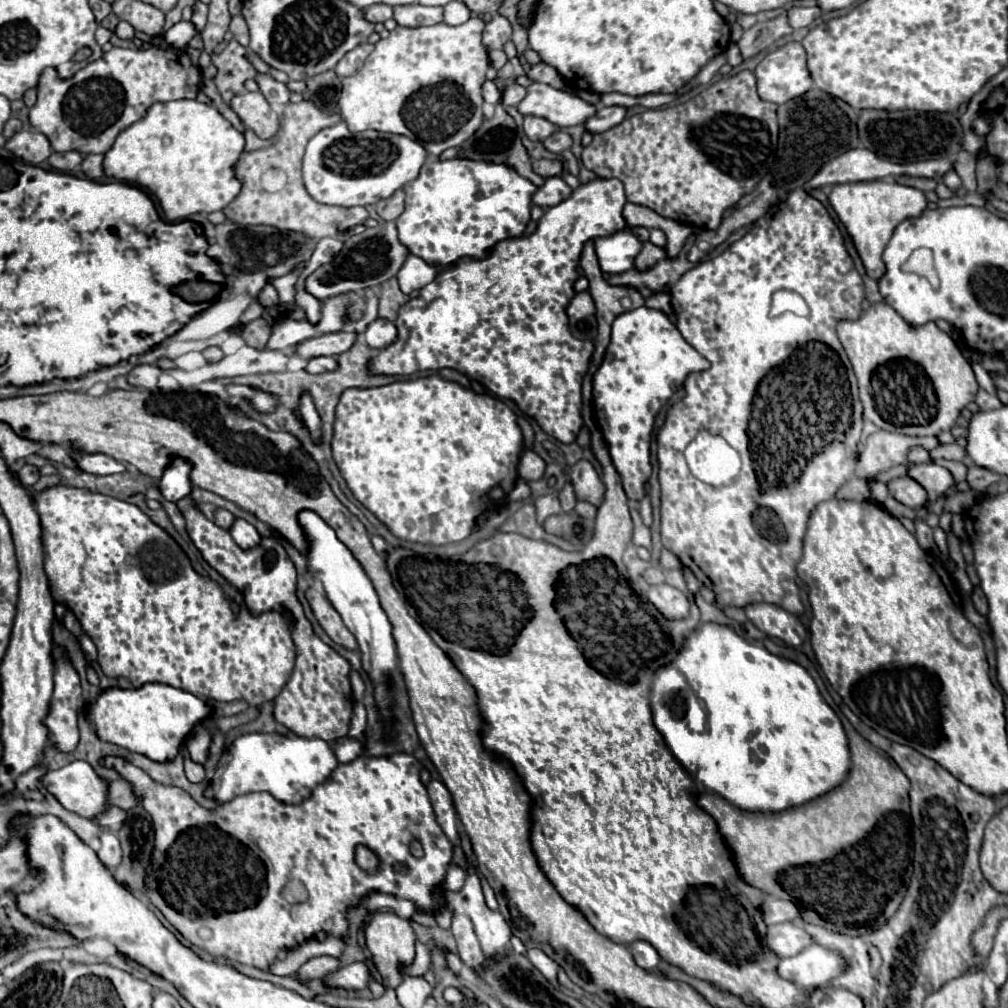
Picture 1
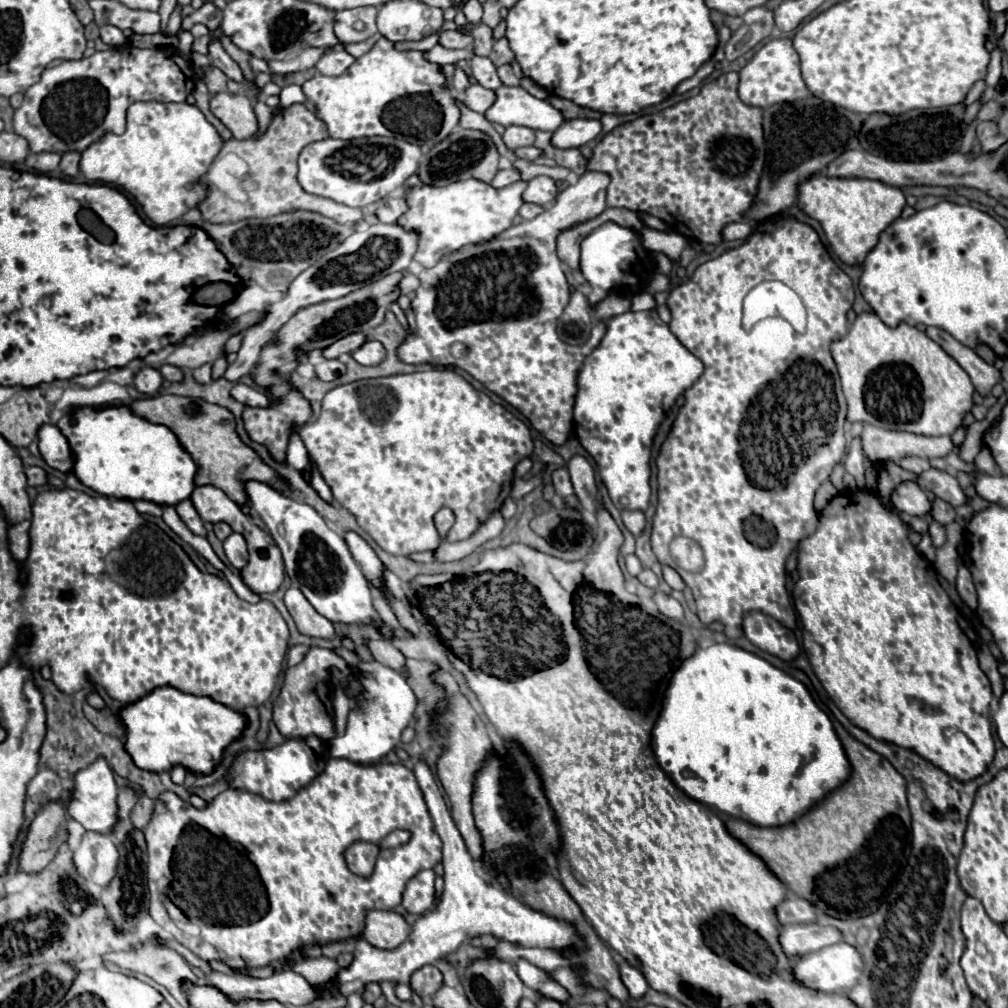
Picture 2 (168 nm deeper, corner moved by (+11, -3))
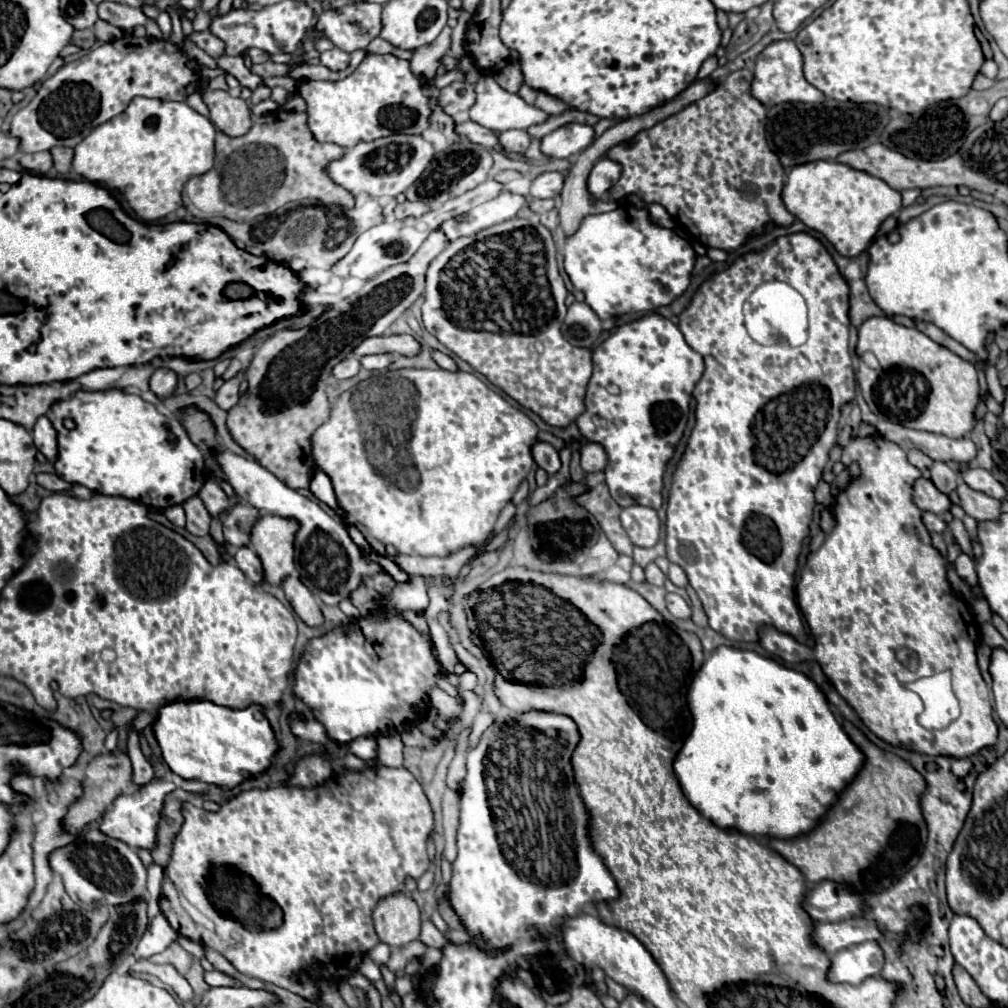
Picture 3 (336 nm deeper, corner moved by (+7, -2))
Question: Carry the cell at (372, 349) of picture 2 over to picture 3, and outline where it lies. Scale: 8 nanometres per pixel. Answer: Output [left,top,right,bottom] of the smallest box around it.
[360,353,392,371]

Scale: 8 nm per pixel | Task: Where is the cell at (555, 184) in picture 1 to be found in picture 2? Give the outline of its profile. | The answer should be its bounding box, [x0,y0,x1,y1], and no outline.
[524,176,558,206]

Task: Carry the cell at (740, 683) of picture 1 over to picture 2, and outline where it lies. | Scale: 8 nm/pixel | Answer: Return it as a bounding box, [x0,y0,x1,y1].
[652,644,850,826]

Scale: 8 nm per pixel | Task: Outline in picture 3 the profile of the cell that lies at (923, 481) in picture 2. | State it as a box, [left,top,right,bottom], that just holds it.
[958,483,1002,521]

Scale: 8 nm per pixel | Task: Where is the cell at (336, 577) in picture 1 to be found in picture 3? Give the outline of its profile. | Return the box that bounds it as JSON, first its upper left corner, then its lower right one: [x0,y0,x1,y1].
[212,449,382,605]

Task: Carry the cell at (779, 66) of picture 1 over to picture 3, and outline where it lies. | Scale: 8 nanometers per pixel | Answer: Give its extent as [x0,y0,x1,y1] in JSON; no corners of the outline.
[752,41,826,107]

